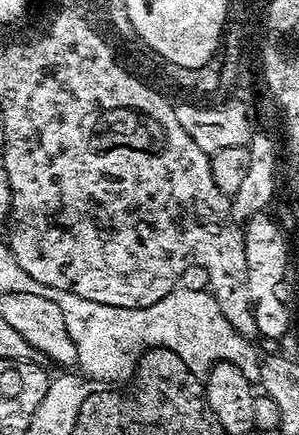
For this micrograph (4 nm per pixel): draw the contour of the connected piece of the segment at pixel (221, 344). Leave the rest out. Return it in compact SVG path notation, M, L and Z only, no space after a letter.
M177 286L152 306L141 308L106 306L80 295L79 304L83 304L83 308L99 308L99 316L95 316L95 312L79 312L79 332L83 332L83 316L87 316L87 320L99 320L99 336L107 340L107 382L117 382L126 373L127 375L132 373L138 364L140 352L148 348L173 350L185 362L186 368L198 376L206 375L215 363L227 361L237 366L247 380L258 381L260 353L257 354L256 348L252 345L254 343L248 337L238 334L237 330L229 325L229 320L222 314L220 304L210 291L185 290Z

